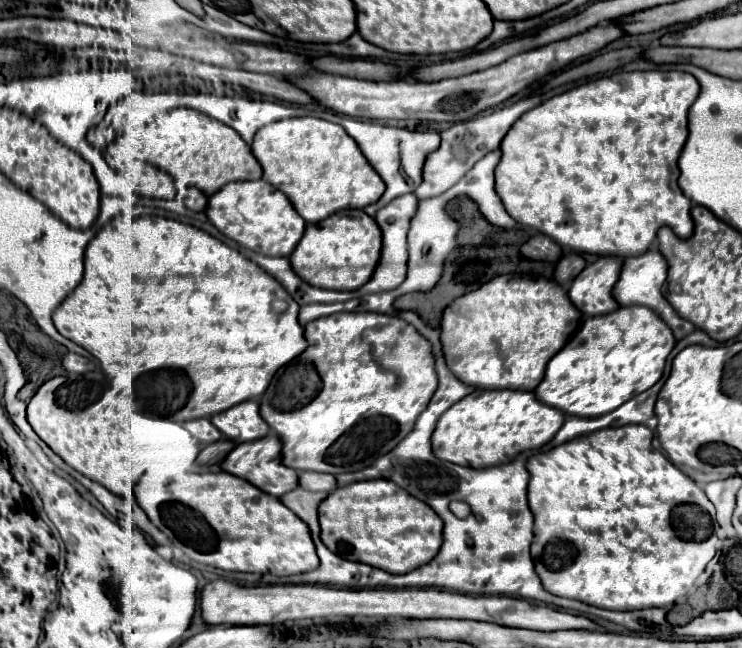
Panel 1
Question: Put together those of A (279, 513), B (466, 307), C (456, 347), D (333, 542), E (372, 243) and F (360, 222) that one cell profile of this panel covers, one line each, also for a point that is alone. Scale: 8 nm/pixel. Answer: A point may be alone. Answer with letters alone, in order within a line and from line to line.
A
B C
D
E F

